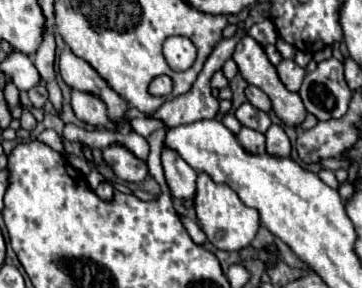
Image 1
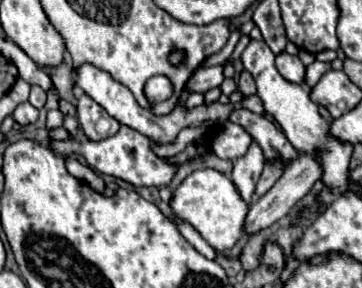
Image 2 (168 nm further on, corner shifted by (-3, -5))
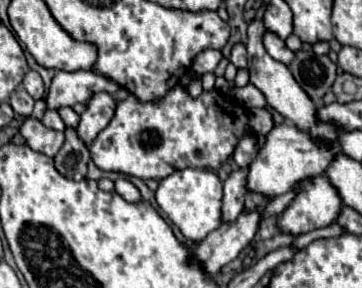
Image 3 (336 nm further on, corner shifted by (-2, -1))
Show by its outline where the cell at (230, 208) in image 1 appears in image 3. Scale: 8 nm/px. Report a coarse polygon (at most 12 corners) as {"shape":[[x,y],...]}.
{"shape":[[177,169],[155,189],[159,209],[199,241],[221,225],[223,183]]}

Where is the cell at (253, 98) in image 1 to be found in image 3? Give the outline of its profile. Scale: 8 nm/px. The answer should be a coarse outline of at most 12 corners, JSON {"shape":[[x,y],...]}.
{"shape":[[233,45],[229,61],[237,69],[247,67],[245,45]]}

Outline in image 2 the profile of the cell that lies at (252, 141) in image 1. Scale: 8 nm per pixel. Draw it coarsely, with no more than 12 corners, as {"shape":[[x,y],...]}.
{"shape":[[250,143],[246,155],[234,161],[232,181],[250,203],[264,153]]}

